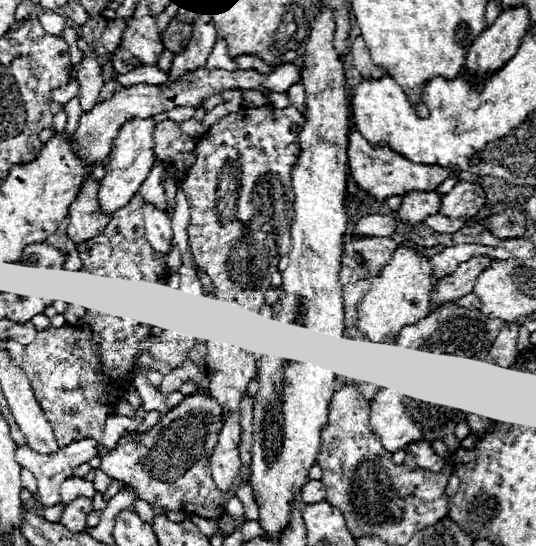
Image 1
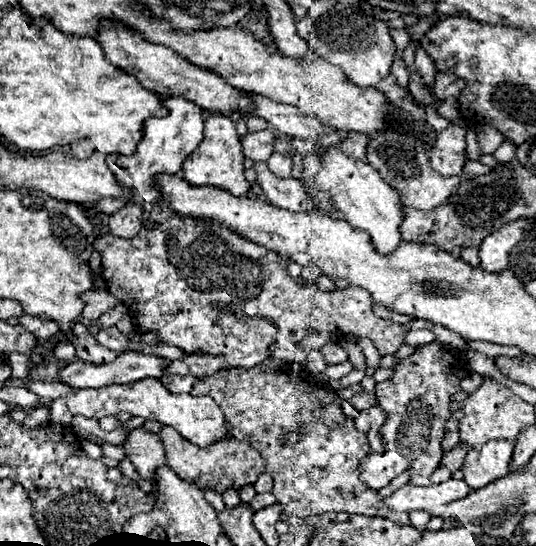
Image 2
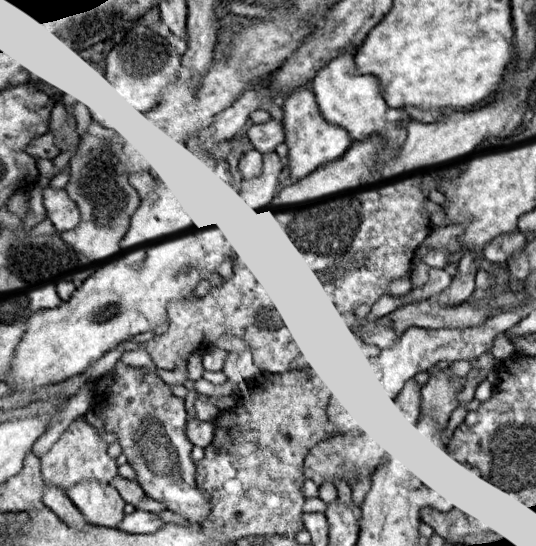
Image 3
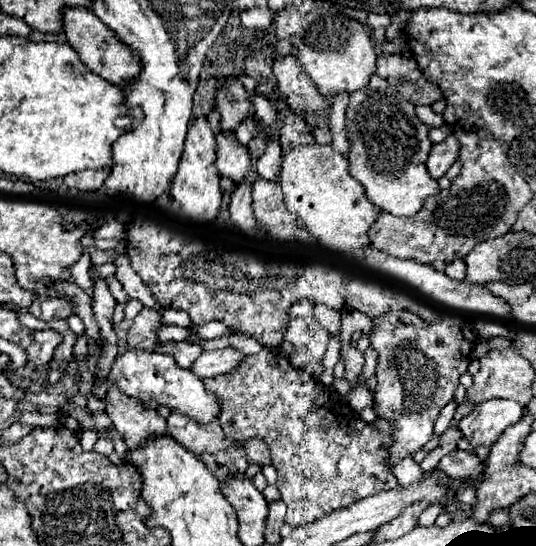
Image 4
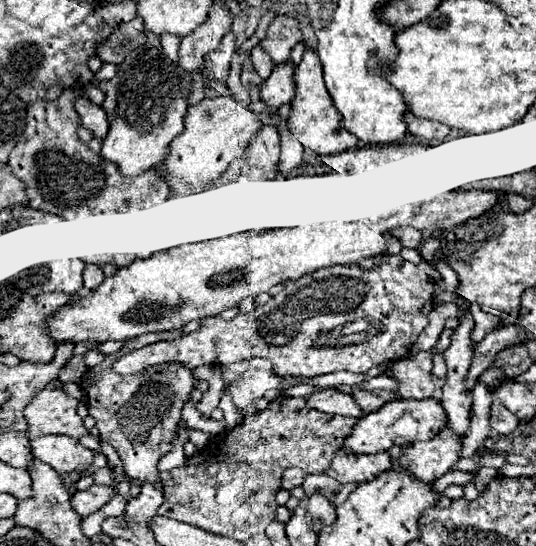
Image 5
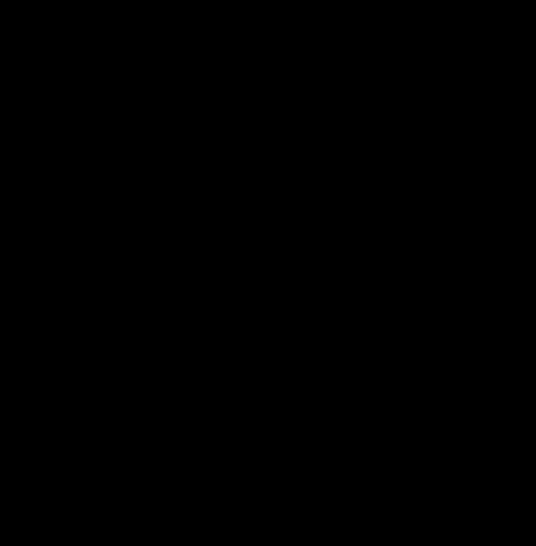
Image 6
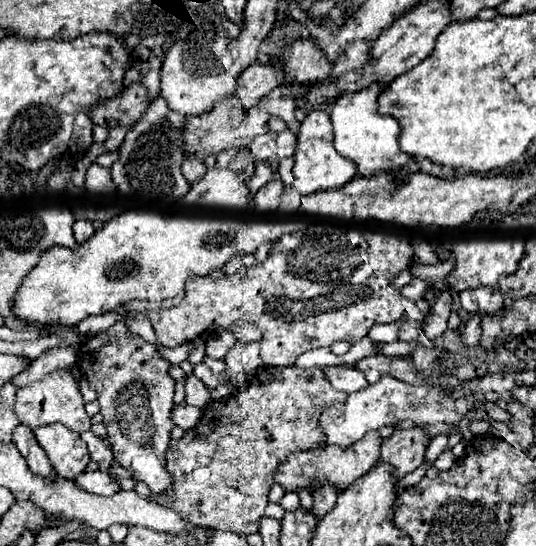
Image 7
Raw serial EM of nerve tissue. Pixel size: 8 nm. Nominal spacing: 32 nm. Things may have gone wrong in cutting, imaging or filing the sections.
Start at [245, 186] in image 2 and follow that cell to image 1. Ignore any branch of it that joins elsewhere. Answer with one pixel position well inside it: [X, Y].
[376, 171]

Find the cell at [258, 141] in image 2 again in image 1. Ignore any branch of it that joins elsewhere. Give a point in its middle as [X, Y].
[416, 205]

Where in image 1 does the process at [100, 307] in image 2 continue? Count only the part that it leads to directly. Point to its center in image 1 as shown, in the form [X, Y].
[218, 59]

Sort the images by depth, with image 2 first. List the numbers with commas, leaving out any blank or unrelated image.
2, 3, 7, 4, 5, 1

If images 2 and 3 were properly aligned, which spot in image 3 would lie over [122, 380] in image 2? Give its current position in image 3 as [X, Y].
[436, 326]

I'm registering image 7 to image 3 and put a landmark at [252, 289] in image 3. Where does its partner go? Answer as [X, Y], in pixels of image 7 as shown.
[281, 277]

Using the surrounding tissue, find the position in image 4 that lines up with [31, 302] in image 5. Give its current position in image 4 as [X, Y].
[518, 289]

